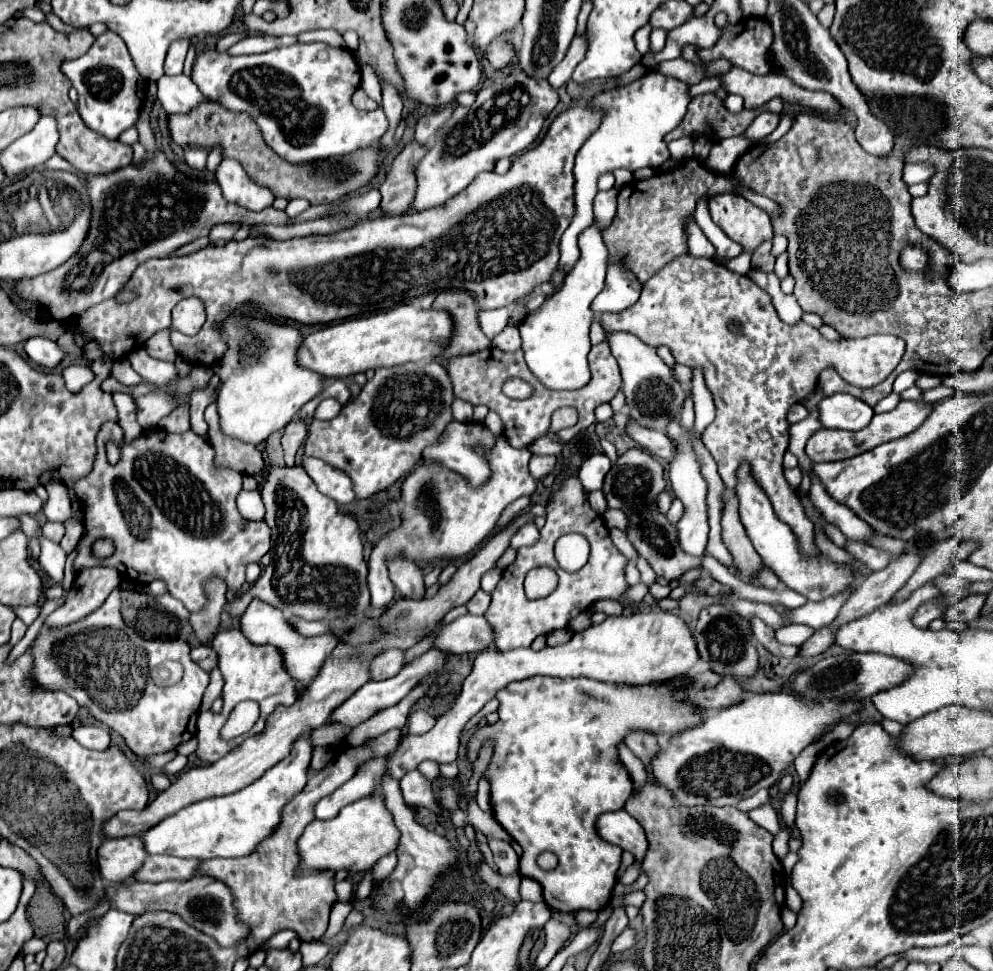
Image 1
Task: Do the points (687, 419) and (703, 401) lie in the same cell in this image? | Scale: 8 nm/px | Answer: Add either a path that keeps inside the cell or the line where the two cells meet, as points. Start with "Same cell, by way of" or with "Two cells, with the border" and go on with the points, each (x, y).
Two cells, with the border (689, 387), (692, 392), (692, 399), (694, 402), (695, 411), (695, 423), (693, 424), (692, 431)

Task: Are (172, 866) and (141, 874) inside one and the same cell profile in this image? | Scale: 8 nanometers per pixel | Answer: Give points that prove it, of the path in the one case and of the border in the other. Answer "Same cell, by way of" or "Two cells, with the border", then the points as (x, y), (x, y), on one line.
Same cell, by way of (165, 870)

